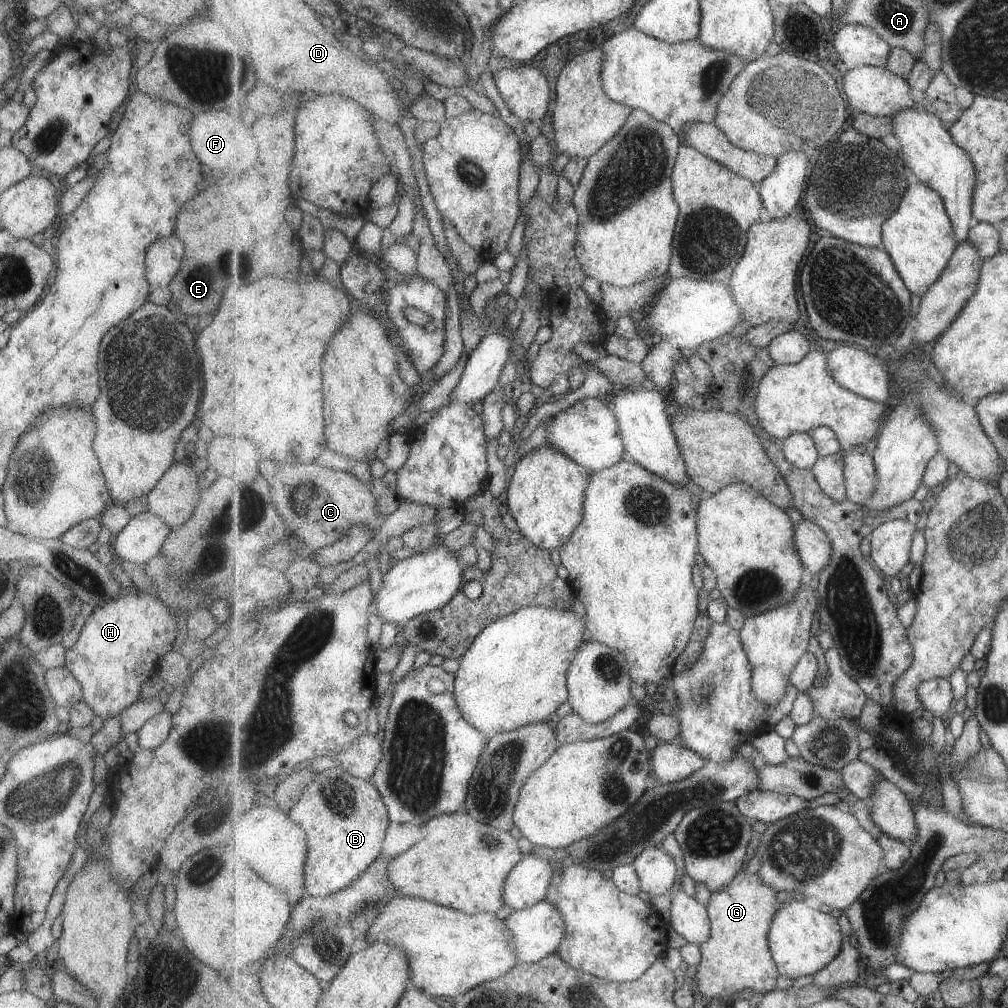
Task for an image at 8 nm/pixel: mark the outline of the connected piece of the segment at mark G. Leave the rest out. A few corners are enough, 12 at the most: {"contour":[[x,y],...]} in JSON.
{"contour":[[743,871],[707,910],[694,981],[722,1006],[775,990],[777,890]]}

